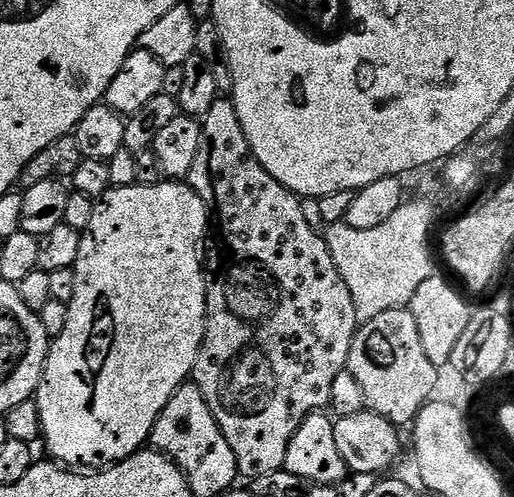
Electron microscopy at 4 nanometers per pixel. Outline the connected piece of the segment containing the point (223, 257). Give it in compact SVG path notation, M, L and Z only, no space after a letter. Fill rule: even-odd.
M218 99L214 103L214 107L210 107L210 111L206 111L206 115L200 121L202 127L202 147L198 147L198 159L194 159L194 167L188 172L186 181L191 185L192 190L200 198L204 200L204 204L214 214L214 236L210 241L210 253L212 249L212 258L209 256L206 261L206 280L208 282L208 323L204 327L204 342L200 348L200 354L196 360L195 367L192 368L191 380L202 391L202 395L206 399L206 403L210 407L210 411L214 411L214 419L218 419L218 427L222 427L222 435L226 435L226 443L230 443L231 449L234 451L234 459L238 459L238 467L240 468L240 477L246 479L255 479L262 475L274 475L284 469L286 463L286 451L290 451L290 439L294 439L294 435L298 431L298 427L302 427L302 423L311 413L319 413L327 410L330 406L330 395L333 394L334 379L338 379L338 375L342 375L342 371L348 368L348 360L350 359L350 347L354 343L354 335L358 328L356 320L356 312L354 311L354 299L350 299L350 287L346 287L346 279L342 279L342 275L338 275L338 267L334 263L334 255L330 255L330 247L328 246L327 236L321 231L310 227L309 220L306 219L302 211L302 200L296 194L289 191L282 183L278 183L278 179L274 179L274 175L270 175L270 171L266 171L266 167L262 167L262 163L258 163L258 159L254 155L254 151L250 147L250 143L246 139L246 131L242 127L242 119L238 119L238 111L234 107L234 103L230 99Z

